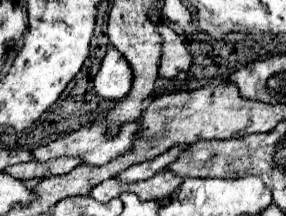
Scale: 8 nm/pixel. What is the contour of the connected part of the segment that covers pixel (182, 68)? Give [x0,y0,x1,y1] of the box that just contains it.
[158,24,192,78]

